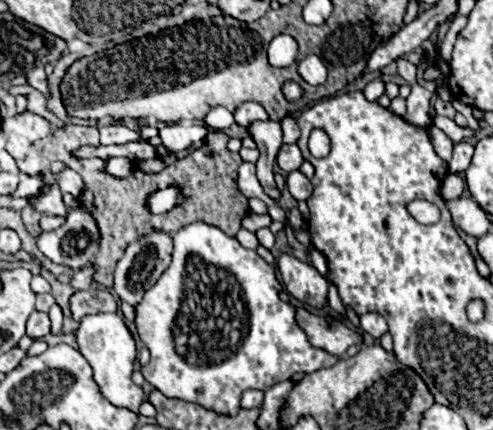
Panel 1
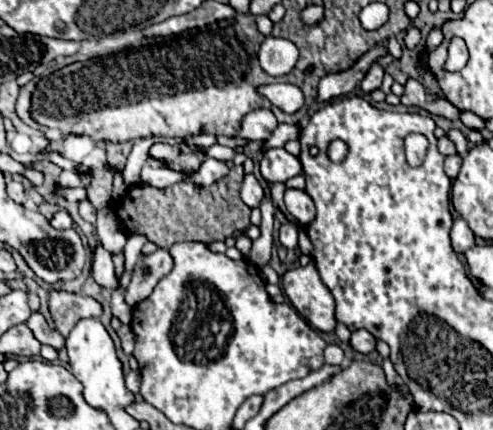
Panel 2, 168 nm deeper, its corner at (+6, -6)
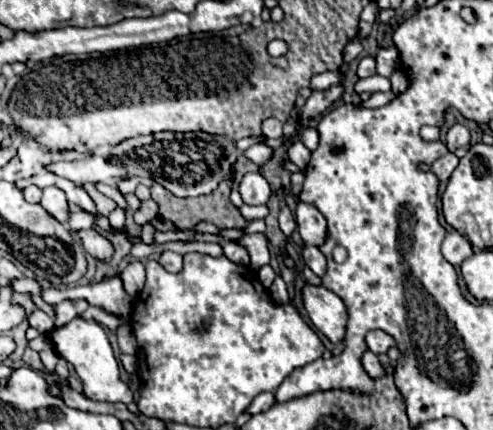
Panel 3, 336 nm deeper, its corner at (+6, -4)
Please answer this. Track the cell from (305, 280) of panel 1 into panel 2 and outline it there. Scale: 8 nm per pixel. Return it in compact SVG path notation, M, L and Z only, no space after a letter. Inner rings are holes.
M307 264L305 268L293 268L283 274L283 290L289 296L295 310L317 330L331 332L335 328L335 302L331 292L321 282L317 268Z

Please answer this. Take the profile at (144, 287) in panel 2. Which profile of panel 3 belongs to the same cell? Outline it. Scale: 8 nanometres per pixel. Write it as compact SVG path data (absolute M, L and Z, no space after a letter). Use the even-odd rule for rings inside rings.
M163 252L161 258L159 258L159 264L167 270L167 272L179 272L183 268L183 256L177 254L177 252Z

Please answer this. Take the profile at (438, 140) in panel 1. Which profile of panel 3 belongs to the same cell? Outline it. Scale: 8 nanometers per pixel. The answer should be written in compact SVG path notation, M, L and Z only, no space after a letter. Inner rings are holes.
M453 124L449 128L449 132L447 132L447 148L451 152L455 152L461 146L467 146L469 140L471 140L471 134L469 134L469 130L463 124Z

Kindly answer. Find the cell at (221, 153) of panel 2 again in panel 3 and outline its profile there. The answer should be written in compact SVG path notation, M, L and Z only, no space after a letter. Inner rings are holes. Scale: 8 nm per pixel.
M258 143L248 148L244 155L255 164L263 165L273 157L274 151L265 144Z

